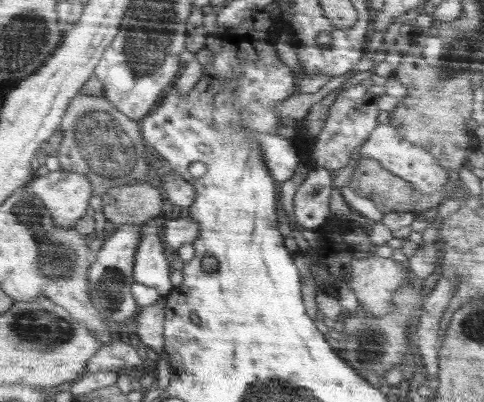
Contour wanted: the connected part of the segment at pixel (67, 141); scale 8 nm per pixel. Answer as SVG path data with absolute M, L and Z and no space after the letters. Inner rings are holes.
M86 90L72 100L61 131L63 134L60 155L61 170L82 173L93 180L95 195L103 197L116 187L141 182L148 172L153 152L144 142L142 122L130 118L105 95L91 96Z

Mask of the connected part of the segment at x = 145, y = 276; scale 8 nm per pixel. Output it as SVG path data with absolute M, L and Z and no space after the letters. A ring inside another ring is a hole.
M153 219L144 226L144 236L138 248L135 280L158 288L160 295L166 298L176 286L172 282L172 264L166 256L166 246L158 236L160 225L158 219Z

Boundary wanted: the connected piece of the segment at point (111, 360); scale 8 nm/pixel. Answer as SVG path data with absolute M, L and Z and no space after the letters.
M116 338L111 346L104 346L88 364L87 373L98 371L126 371L142 364L144 351L137 343L128 344Z

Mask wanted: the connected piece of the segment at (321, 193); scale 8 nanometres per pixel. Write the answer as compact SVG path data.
M322 166L310 169L293 198L294 218L299 228L315 230L329 214L333 172Z

